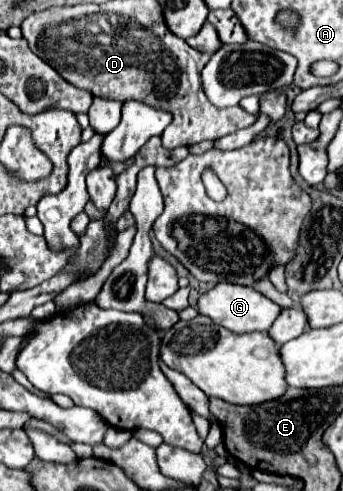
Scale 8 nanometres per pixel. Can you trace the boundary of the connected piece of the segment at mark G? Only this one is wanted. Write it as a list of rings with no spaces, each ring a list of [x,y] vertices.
[[[221,282],[199,298],[199,312],[237,334],[245,334],[245,332],[267,332],[281,314],[281,306],[263,296],[261,292],[253,290],[251,286]]]

